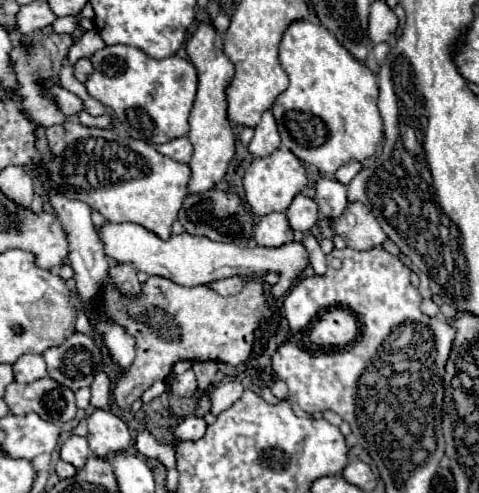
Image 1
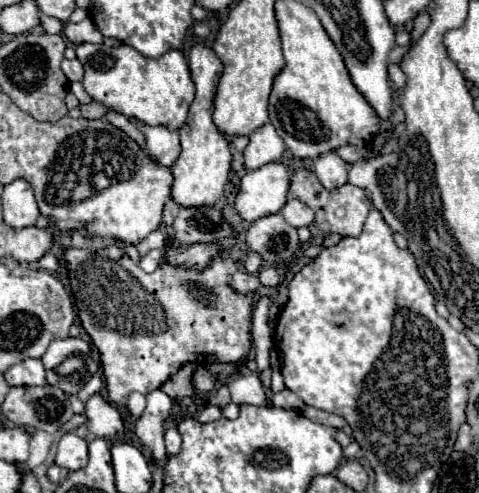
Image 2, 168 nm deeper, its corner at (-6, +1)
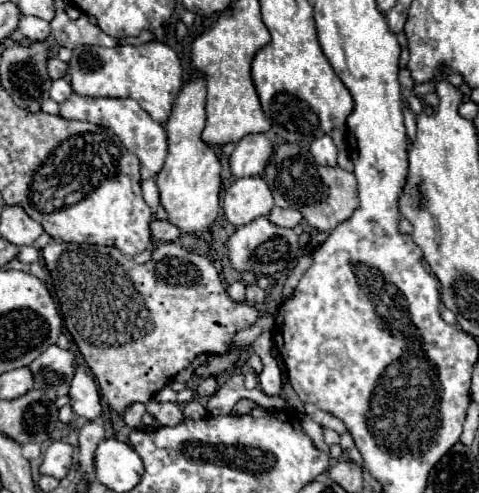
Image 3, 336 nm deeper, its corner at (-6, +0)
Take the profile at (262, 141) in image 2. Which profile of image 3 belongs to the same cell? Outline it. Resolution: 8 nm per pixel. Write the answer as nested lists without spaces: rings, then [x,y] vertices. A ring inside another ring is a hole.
[[[249,134],[241,138],[235,152],[231,154],[233,178],[263,174],[267,162],[271,160],[271,150],[275,150],[275,144],[265,134]]]

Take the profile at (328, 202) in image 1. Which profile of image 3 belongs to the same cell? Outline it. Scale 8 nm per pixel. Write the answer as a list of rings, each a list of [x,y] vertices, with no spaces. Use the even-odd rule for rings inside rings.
[[[331,136],[317,138],[311,144],[311,154],[313,154],[315,162],[319,162],[321,166],[337,166],[337,148],[335,148]]]

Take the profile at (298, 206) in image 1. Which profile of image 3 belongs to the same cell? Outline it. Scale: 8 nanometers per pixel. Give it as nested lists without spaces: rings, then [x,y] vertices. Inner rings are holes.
[[[275,206],[269,214],[269,220],[277,226],[283,226],[283,228],[295,228],[297,224],[303,222],[303,214],[299,214],[299,210],[295,208],[279,208]]]

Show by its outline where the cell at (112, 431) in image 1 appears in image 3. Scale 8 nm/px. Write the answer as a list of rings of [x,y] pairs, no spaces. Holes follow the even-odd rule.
[[[77,368],[75,378],[71,382],[69,398],[71,398],[71,406],[73,406],[77,416],[87,418],[89,422],[95,422],[97,418],[103,416],[103,404],[101,404],[99,388],[97,388],[93,376],[89,376],[87,372],[83,372],[79,368]]]

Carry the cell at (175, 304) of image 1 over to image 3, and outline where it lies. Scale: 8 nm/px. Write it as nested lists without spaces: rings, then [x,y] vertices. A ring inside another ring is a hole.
[[[49,242],[43,248],[43,258],[55,284],[65,326],[99,380],[103,402],[117,412],[135,402],[149,402],[155,392],[167,386],[199,354],[227,354],[235,334],[253,326],[259,318],[259,310],[253,304],[229,298],[217,268],[207,256],[189,252],[173,242],[159,244],[151,260],[141,266],[117,248],[91,244]]]

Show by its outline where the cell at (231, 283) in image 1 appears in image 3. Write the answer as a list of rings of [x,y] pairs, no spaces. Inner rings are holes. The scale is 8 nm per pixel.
[[[247,284],[247,302],[249,304],[261,304],[265,300],[265,292],[257,284]]]

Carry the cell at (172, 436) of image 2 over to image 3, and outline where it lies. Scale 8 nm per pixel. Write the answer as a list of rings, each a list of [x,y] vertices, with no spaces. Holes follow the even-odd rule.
[[[149,400],[147,404],[147,410],[159,420],[161,426],[177,426],[181,420],[183,420],[183,412],[177,404],[173,402],[167,402],[167,404],[157,404],[155,400]]]

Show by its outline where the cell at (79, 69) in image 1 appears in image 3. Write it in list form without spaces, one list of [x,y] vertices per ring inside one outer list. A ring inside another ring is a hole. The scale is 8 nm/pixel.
[[[59,56],[49,58],[49,76],[51,76],[53,80],[63,78],[63,76],[67,74],[67,70],[69,70],[69,64],[67,64],[67,62],[63,62]]]

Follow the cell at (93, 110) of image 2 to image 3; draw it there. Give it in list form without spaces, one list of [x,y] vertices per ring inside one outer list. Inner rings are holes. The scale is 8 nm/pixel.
[[[73,94],[69,100],[61,104],[61,118],[67,120],[85,120],[93,124],[101,124],[111,128],[121,142],[127,146],[131,154],[135,154],[141,162],[141,180],[147,180],[155,176],[167,158],[167,132],[165,126],[151,120],[151,116],[131,98],[85,98],[79,94]]]

